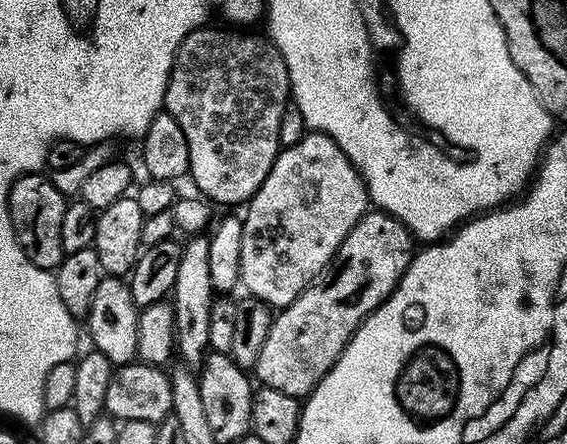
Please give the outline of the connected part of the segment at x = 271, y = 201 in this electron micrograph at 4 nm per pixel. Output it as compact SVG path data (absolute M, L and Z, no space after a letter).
M307 131L296 146L279 151L268 178L264 178L264 186L245 205L244 239L240 242L241 287L271 309L287 308L329 269L344 238L370 207L366 181L348 154L324 133Z

